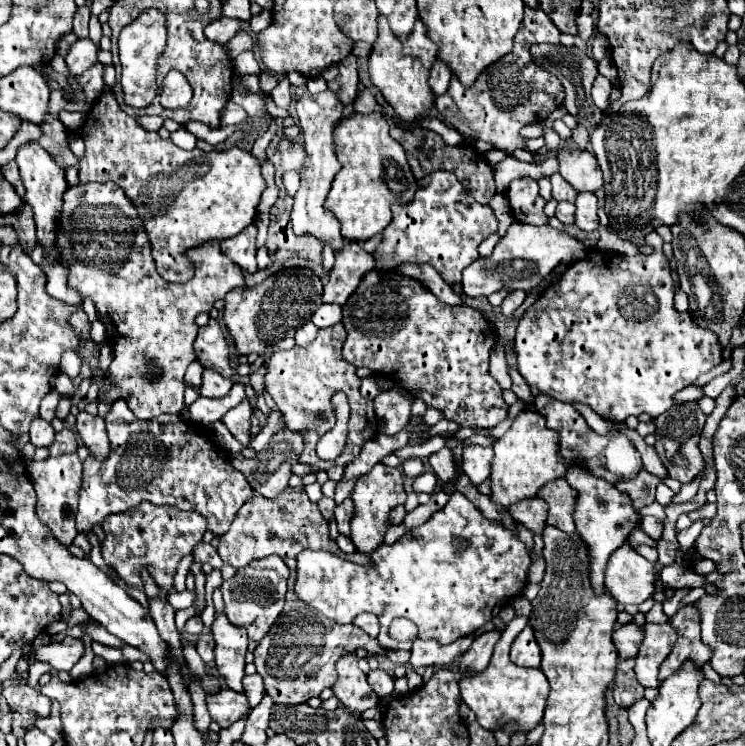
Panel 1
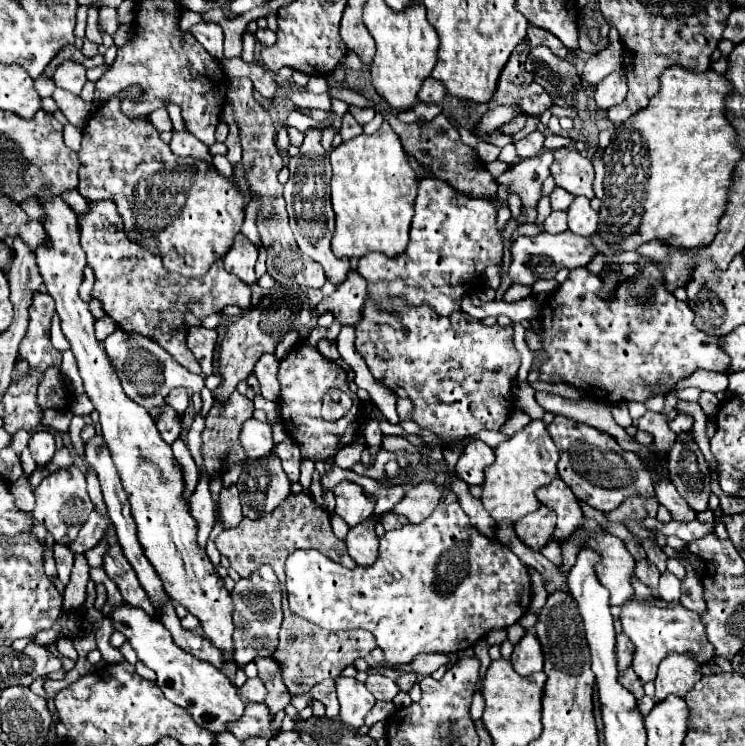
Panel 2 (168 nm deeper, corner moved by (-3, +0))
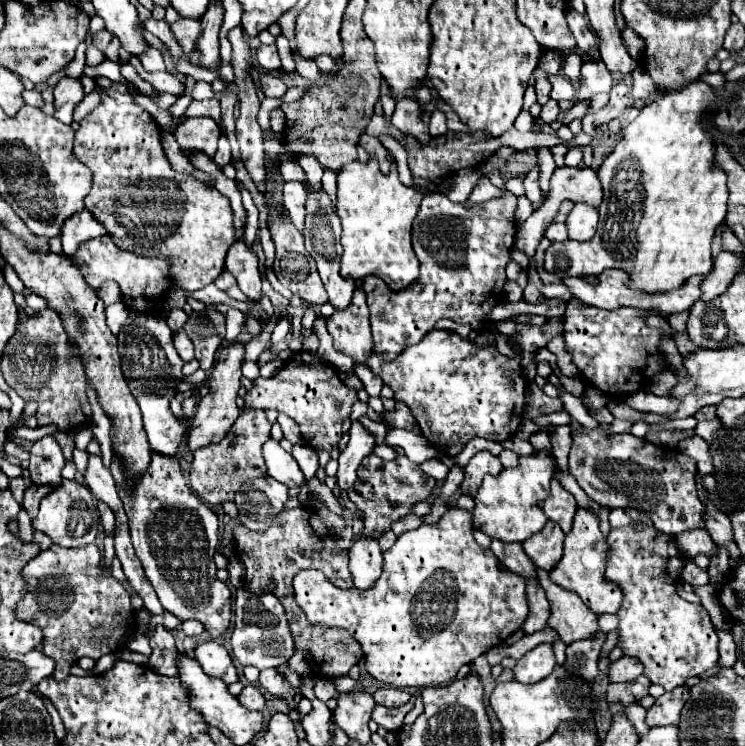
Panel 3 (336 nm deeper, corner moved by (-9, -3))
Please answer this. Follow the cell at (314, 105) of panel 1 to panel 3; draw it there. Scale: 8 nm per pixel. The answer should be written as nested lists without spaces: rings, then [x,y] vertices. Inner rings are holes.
[[[287,160],[287,162],[281,162],[281,174],[283,174],[283,180],[297,180],[305,186],[305,192],[307,192],[307,202],[305,202],[305,226],[303,226],[303,232],[305,232],[305,248],[307,252],[313,256],[313,260],[317,262],[317,270],[319,270],[319,276],[329,292],[329,302],[343,310],[349,306],[351,302],[351,294],[355,290],[355,282],[351,278],[343,278],[339,274],[339,258],[341,258],[341,242],[339,242],[339,236],[341,236],[341,220],[337,216],[337,210],[333,208],[333,202],[331,202],[331,196],[319,188],[317,192],[311,190],[307,178],[305,178],[305,172],[303,168],[295,162],[295,160]]]

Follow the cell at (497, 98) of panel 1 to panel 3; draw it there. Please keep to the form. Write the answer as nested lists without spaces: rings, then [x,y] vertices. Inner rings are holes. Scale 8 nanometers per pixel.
[[[535,70],[535,90],[537,90],[537,98],[539,104],[543,106],[549,100],[549,82],[547,82],[547,70]]]

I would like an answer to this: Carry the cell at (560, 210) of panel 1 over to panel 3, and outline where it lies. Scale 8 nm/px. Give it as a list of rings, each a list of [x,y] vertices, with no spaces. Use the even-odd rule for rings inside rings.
[[[551,224],[545,232],[545,236],[551,240],[551,242],[561,242],[561,240],[567,240],[567,226],[565,224]]]

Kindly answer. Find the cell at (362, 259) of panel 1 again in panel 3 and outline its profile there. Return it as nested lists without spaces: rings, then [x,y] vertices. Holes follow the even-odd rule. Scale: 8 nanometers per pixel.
[[[361,286],[355,288],[353,300],[345,310],[335,310],[335,314],[327,320],[327,330],[335,340],[335,350],[351,356],[357,362],[367,362],[367,354],[373,348],[371,342],[371,326],[369,326],[369,308],[367,308],[367,294]]]

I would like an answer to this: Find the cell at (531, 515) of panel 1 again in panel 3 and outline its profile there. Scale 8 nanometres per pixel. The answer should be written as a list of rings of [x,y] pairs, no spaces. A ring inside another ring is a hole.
[[[547,520],[543,530],[523,542],[523,550],[535,566],[551,570],[551,566],[555,566],[555,562],[559,562],[563,554],[563,538],[563,530],[555,522]]]

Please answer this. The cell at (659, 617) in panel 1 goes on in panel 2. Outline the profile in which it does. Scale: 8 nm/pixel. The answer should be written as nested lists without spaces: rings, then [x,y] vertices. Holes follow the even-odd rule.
[[[643,559],[636,563],[635,574],[638,579],[647,587],[658,592],[660,572],[656,565],[649,563],[647,559]]]

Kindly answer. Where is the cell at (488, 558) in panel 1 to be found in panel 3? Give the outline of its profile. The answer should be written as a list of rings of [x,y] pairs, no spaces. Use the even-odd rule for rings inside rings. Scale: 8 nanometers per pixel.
[[[451,506],[443,518],[433,524],[421,524],[401,534],[395,544],[383,552],[383,574],[367,588],[343,590],[327,580],[321,570],[301,570],[293,578],[293,592],[299,608],[309,622],[323,622],[347,630],[365,652],[367,672],[393,688],[445,686],[455,680],[461,666],[471,664],[479,654],[501,644],[513,632],[521,630],[529,608],[525,596],[525,578],[499,566],[497,556],[489,548],[481,548],[473,534],[473,516],[469,510]]]

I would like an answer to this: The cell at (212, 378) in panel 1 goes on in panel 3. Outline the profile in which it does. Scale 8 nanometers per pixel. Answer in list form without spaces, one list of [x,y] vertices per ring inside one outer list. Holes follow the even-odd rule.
[[[263,410],[241,412],[235,426],[229,430],[229,434],[221,442],[195,450],[195,454],[193,454],[195,460],[193,460],[193,466],[189,472],[191,488],[207,504],[213,504],[213,506],[219,506],[225,500],[233,500],[235,492],[241,488],[241,484],[245,480],[263,476],[267,472],[263,456],[261,456],[261,446],[271,436],[269,430],[271,430],[271,422],[265,418]]]

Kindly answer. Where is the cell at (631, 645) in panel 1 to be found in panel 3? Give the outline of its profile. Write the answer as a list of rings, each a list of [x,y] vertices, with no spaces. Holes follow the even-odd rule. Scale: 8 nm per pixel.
[[[621,656],[611,664],[611,682],[629,682],[643,672],[643,664],[637,658]]]

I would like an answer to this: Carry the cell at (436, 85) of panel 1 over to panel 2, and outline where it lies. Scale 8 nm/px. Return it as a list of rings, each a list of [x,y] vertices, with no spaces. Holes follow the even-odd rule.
[[[427,77],[425,83],[421,85],[419,101],[425,101],[425,103],[439,103],[443,97],[445,97],[445,87],[443,87],[439,81]]]

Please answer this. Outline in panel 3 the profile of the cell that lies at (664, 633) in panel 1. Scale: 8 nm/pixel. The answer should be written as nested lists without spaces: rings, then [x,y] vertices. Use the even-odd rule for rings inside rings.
[[[653,526],[611,530],[607,536],[609,558],[605,578],[623,588],[623,604],[619,616],[619,646],[629,656],[643,662],[643,674],[665,690],[685,684],[687,678],[705,674],[719,662],[719,638],[707,610],[691,604],[677,594],[677,580],[683,566],[683,552],[675,546],[675,538]]]

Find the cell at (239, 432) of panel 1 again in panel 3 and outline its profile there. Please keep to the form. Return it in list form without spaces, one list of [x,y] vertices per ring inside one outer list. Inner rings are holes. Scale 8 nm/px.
[[[269,438],[263,444],[263,458],[267,464],[267,474],[273,476],[277,482],[281,482],[289,488],[301,486],[305,482],[303,472],[299,470],[299,464],[293,458],[293,454],[285,452],[277,440]]]

